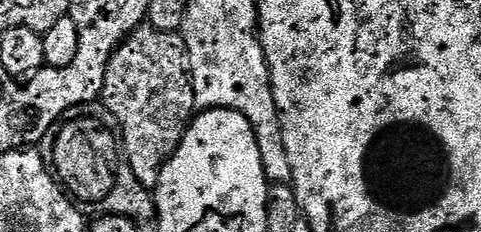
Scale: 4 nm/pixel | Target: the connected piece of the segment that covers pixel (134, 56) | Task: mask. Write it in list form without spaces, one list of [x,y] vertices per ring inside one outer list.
[[[143,26],[135,28],[121,44],[118,45],[116,51],[111,54],[110,61],[107,64],[107,73],[104,74],[104,84],[100,103],[109,110],[110,114],[116,118],[120,129],[121,147],[126,147],[126,160],[130,163],[130,172],[139,180],[138,184],[143,188],[153,189],[158,184],[158,179],[162,173],[162,167],[170,161],[170,157],[174,155],[175,150],[180,146],[180,142],[184,138],[186,129],[190,127],[190,121],[196,115],[196,105],[194,102],[194,80],[190,77],[190,52],[186,49],[186,37],[181,31],[165,32],[151,26]]]

